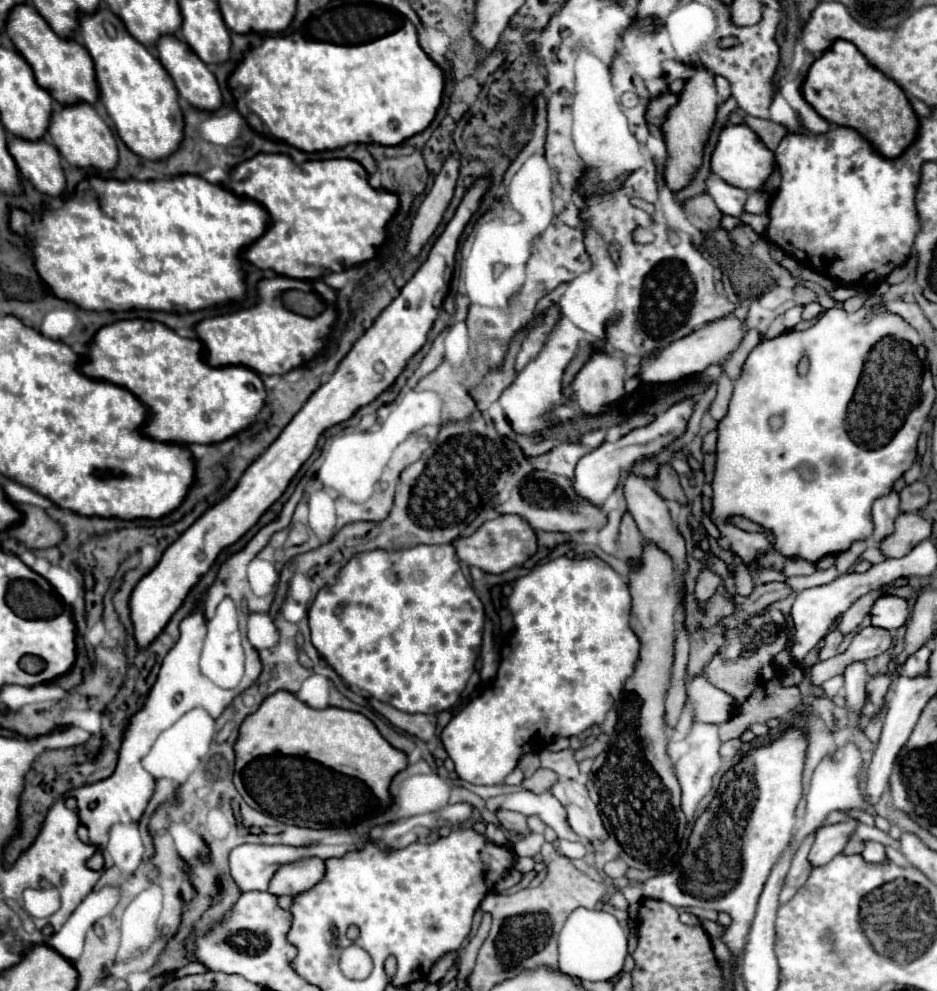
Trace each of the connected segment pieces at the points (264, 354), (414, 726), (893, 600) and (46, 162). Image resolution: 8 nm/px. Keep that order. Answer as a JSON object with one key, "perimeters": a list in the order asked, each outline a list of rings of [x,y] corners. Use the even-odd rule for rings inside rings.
{"perimeters":[[[[277,275],[276,278],[264,278],[256,284],[258,302],[250,308],[204,318],[196,324],[198,340],[204,346],[204,360],[210,366],[246,366],[258,374],[284,374],[292,368],[304,364],[314,358],[320,350],[322,336],[328,334],[336,312],[334,308],[326,308],[322,314],[314,318],[306,318],[300,314],[292,314],[282,306],[280,294],[290,288],[312,290],[312,284],[305,280]]],[[[368,698],[370,706],[380,712],[392,726],[408,732],[410,736],[416,736],[424,742],[436,742],[434,736],[434,728],[436,728],[436,716],[434,714],[406,714],[400,712],[396,708],[392,708],[390,704],[378,702],[376,698]]],[[[884,594],[880,596],[872,610],[870,610],[870,618],[872,618],[872,626],[878,628],[886,628],[886,630],[894,630],[900,628],[906,618],[908,618],[908,604],[904,598],[898,598],[894,594]]],[[[14,136],[8,150],[16,160],[18,170],[32,182],[32,186],[48,196],[62,194],[66,180],[60,166],[58,150],[46,140],[24,140]]]]}

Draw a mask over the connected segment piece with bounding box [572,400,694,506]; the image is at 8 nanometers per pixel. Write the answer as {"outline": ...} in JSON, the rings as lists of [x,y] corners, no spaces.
{"outline":[[[682,400],[682,402],[674,404],[672,408],[668,408],[664,414],[656,416],[656,420],[652,424],[648,424],[644,428],[636,428],[616,442],[604,442],[602,446],[598,446],[592,452],[588,452],[586,456],[582,456],[578,460],[576,474],[572,480],[574,492],[580,498],[586,498],[586,502],[590,502],[592,506],[602,506],[604,500],[608,498],[608,494],[618,486],[618,480],[628,470],[628,466],[632,466],[634,462],[642,460],[642,458],[650,458],[652,454],[662,450],[666,444],[676,440],[686,430],[686,422],[690,418],[692,406],[694,406],[692,400]]]}

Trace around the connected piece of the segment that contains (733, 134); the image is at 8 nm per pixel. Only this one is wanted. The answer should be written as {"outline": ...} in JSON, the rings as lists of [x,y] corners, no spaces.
{"outline":[[[728,124],[722,128],[716,148],[710,156],[710,168],[712,174],[722,178],[724,182],[744,188],[744,190],[760,190],[764,180],[772,172],[774,154],[760,142],[760,138],[746,126],[746,124]]]}

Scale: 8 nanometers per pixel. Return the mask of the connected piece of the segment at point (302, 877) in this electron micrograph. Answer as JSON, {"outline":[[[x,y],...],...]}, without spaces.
{"outline":[[[310,856],[298,862],[286,862],[272,876],[268,884],[268,892],[274,896],[282,896],[282,894],[294,896],[318,884],[322,876],[324,876],[324,860],[320,858]]]}

